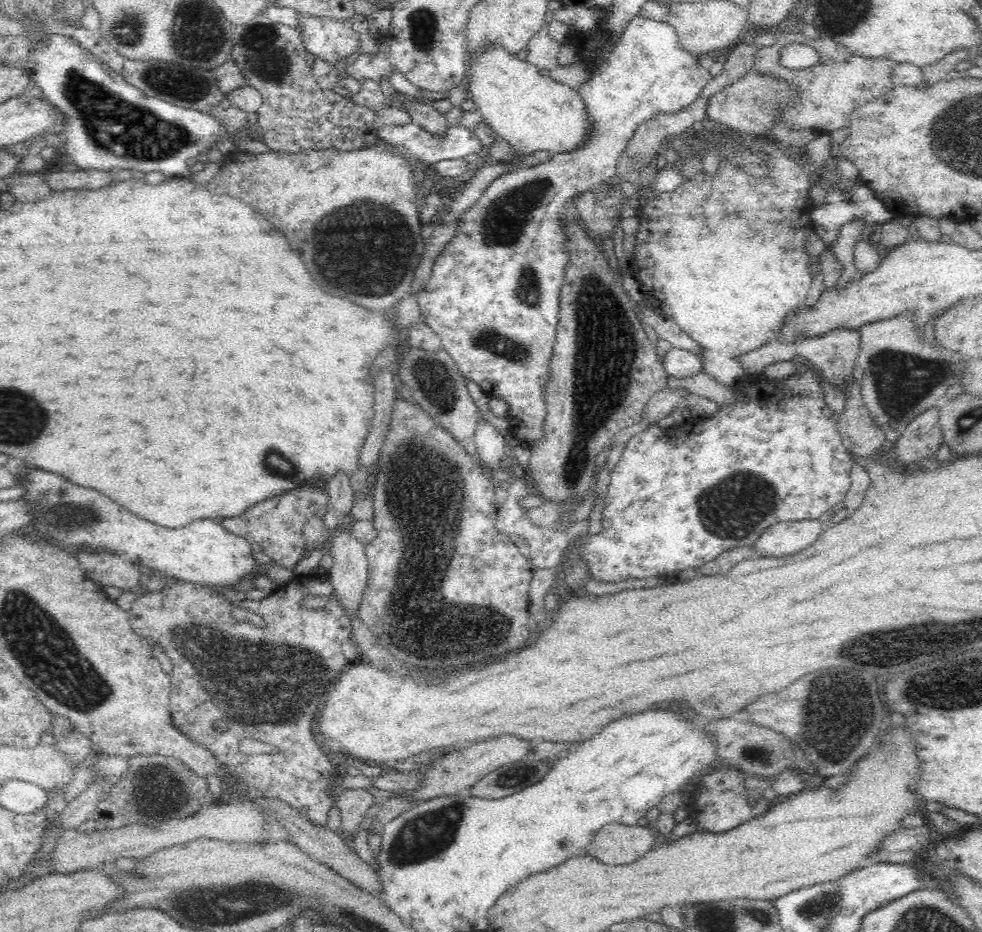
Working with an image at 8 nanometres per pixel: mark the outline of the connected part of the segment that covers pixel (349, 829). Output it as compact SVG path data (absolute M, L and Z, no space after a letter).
M342 789L341 795L335 801L341 812L341 824L339 832L346 838L356 836L358 828L368 812L368 808L374 804L374 796L368 789Z

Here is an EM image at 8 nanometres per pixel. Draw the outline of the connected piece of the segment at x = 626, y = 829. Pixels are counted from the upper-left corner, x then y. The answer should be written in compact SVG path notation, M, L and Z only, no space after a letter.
M604 825L584 851L603 864L625 865L642 858L660 843L653 826Z

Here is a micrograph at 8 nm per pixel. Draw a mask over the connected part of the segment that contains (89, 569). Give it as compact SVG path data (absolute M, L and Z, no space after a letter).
M84 550L72 551L78 559L78 565L92 581L100 585L116 586L123 592L132 592L141 587L141 575L144 568L137 560L118 553L107 551L89 553Z

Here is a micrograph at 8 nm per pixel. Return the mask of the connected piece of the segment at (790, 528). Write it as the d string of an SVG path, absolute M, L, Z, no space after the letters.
M823 519L777 522L760 534L752 547L757 557L780 558L796 554L814 544L826 526Z

